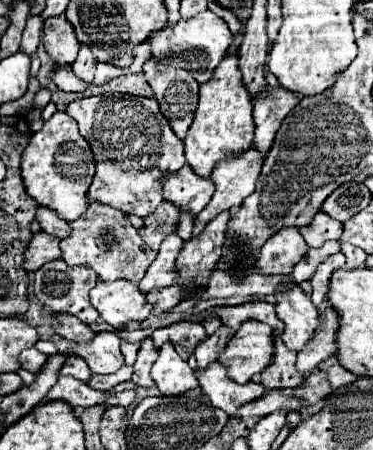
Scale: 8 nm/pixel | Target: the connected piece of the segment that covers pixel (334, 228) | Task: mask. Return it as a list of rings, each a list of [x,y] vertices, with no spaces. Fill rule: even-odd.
[[[318,212],[312,220],[312,224],[300,228],[300,234],[304,236],[306,244],[310,248],[320,248],[328,240],[338,240],[342,236],[342,224],[322,212]]]

